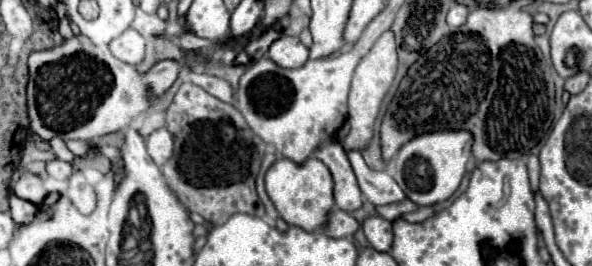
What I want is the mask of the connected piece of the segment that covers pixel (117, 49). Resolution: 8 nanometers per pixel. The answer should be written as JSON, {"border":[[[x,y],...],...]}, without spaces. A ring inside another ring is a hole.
{"border":[[[125,30],[119,38],[115,38],[111,44],[111,54],[119,58],[125,64],[141,64],[145,58],[145,38],[137,30]]]}

